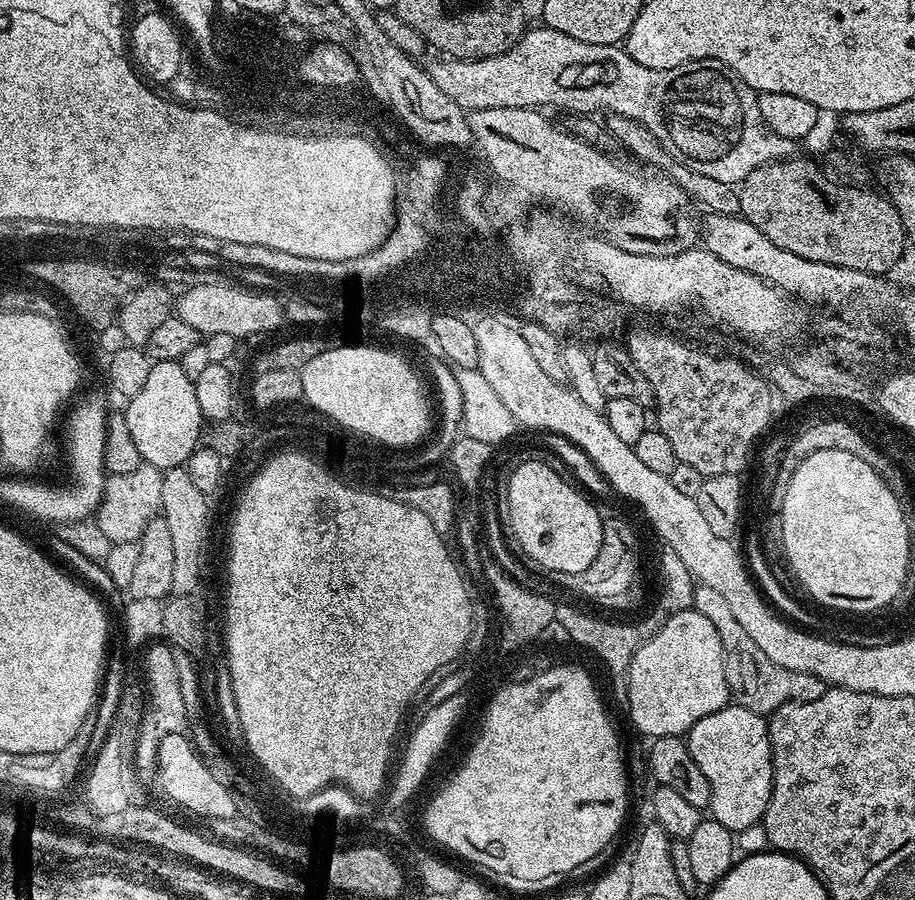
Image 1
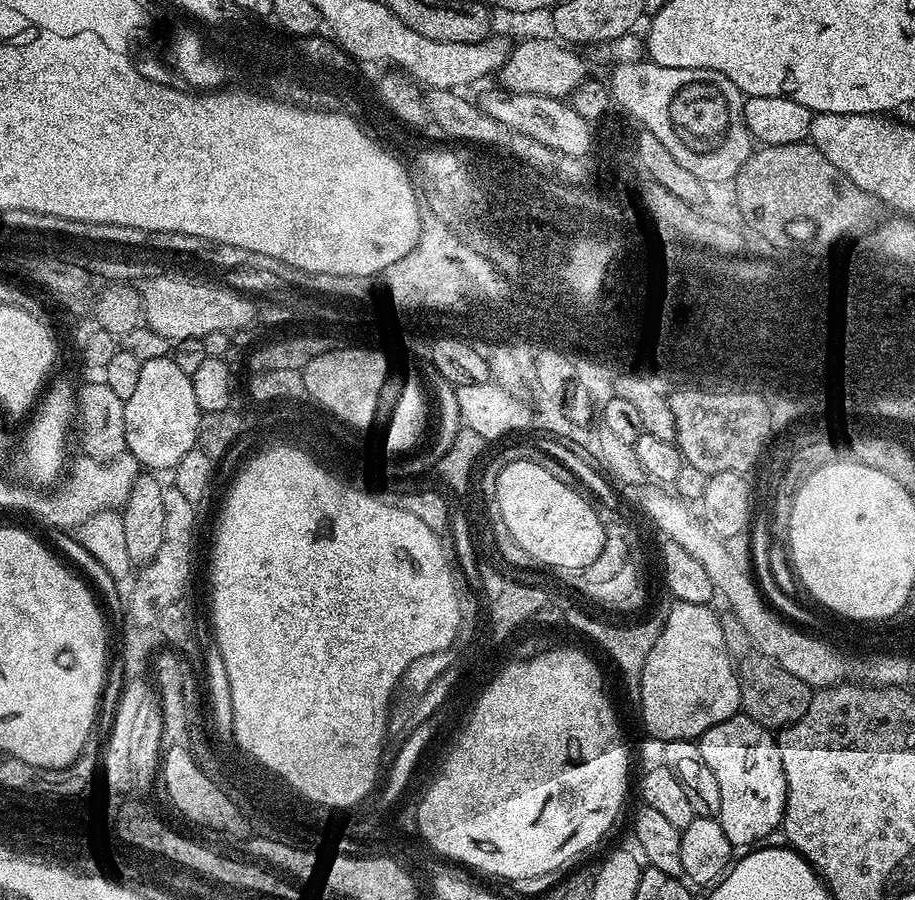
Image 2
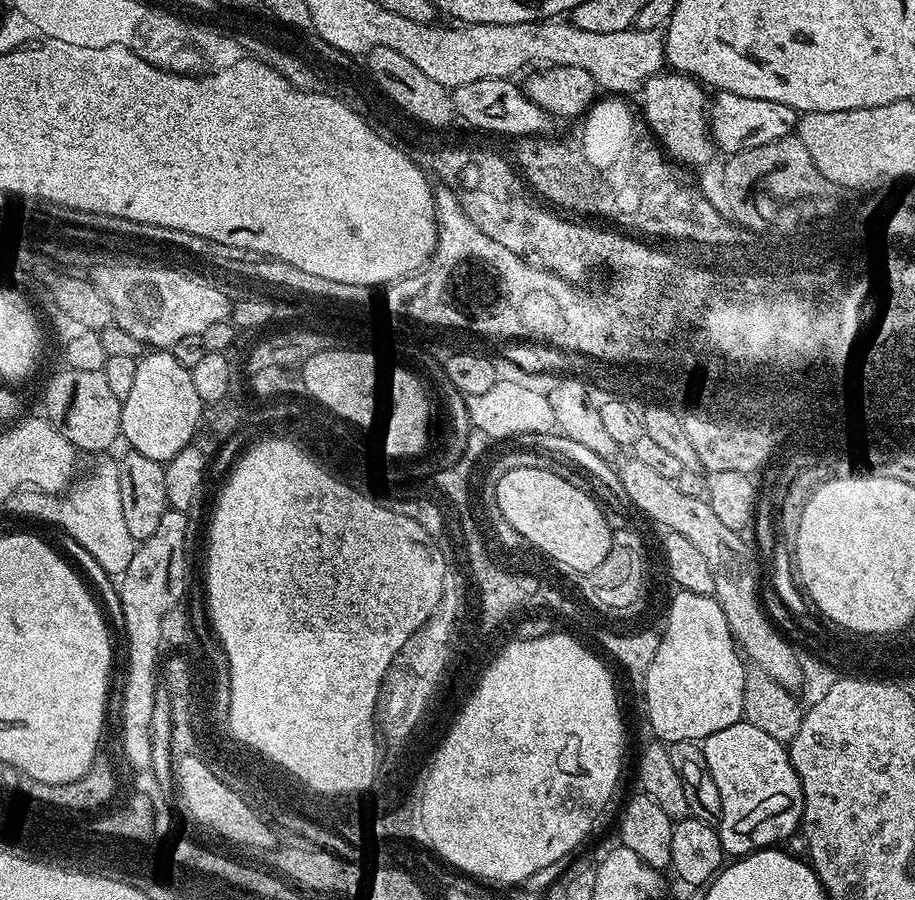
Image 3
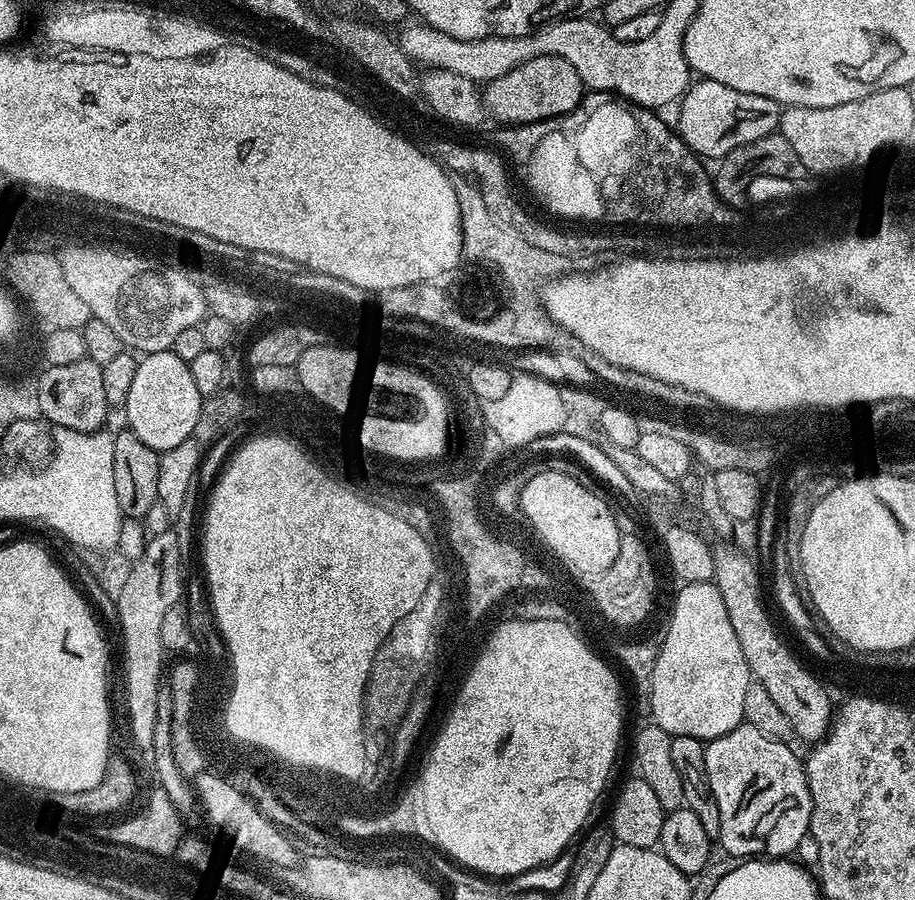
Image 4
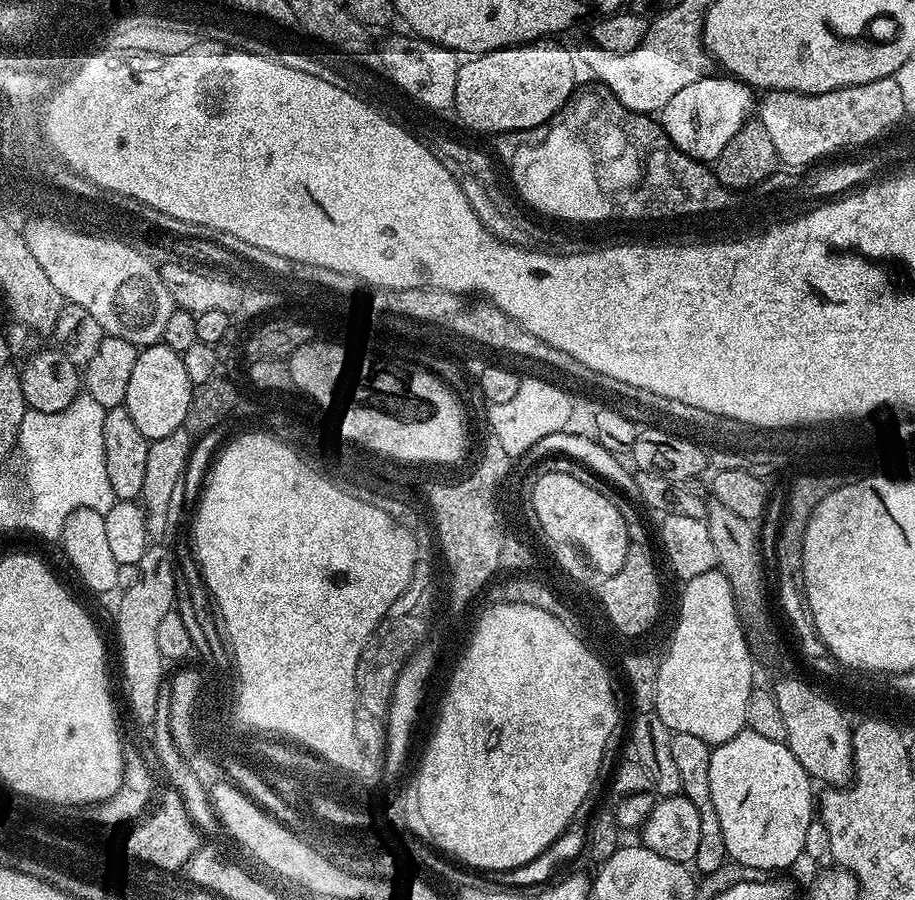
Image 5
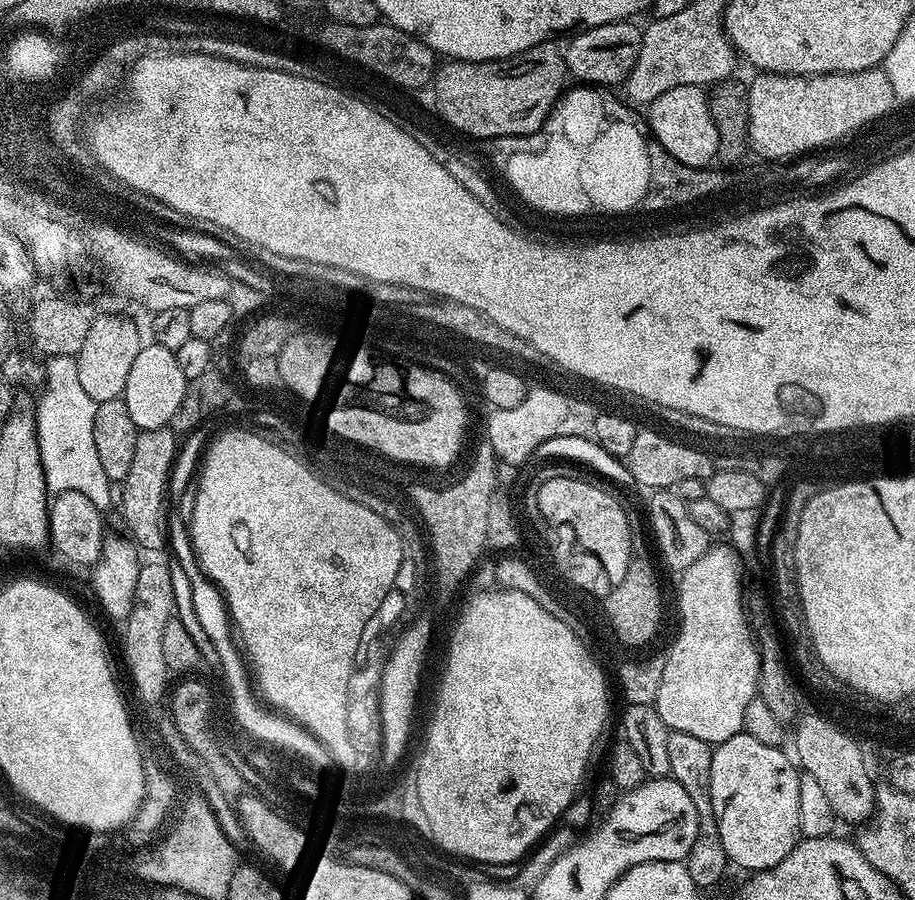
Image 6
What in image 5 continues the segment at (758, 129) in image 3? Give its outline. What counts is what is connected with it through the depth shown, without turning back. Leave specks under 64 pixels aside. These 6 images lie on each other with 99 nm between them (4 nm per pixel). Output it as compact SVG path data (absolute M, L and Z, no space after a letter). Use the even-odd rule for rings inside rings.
M709 74L698 78L690 86L678 90L670 102L658 114L658 121L664 128L665 135L680 151L684 151L691 159L714 162L722 150L726 150L726 142L738 134L744 125L749 123L751 114L757 107L758 100L753 89L741 80L727 74Z

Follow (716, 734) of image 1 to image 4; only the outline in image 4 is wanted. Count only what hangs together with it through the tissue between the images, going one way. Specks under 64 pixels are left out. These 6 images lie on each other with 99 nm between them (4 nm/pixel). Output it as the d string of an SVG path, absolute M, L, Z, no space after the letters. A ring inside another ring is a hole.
M746 723L705 743L706 774L710 778L714 802L718 802L718 844L730 855L740 856L738 858L788 858L805 843L809 835L812 803L801 757L796 757L792 750L789 745L774 742L774 738L766 738L766 734Z

